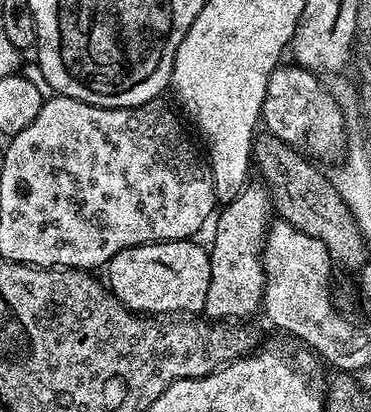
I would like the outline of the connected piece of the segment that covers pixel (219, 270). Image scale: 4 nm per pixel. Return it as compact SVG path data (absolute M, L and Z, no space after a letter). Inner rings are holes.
M246 183L245 188L235 199L228 201L225 208L216 213L217 229L213 232L213 248L208 249L211 262L211 287L207 289L207 302L204 315L213 322L241 322L253 311L262 307L265 299L265 267L261 261L261 249L265 246L265 236L275 216L272 200L269 199L269 189L264 183Z

